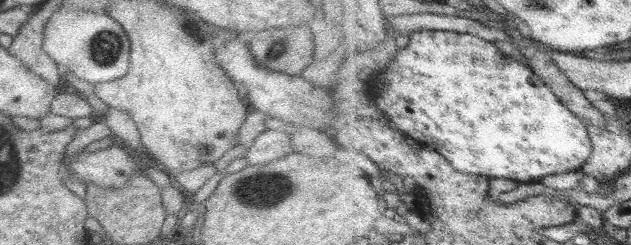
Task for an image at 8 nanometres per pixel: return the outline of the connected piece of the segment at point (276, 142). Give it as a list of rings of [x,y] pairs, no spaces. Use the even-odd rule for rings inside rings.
[[[264,131],[260,136],[256,137],[256,141],[252,147],[248,149],[245,162],[248,166],[264,166],[268,162],[274,162],[288,154],[292,153],[291,134],[286,131],[272,132]]]

